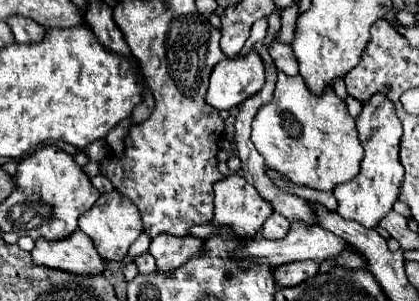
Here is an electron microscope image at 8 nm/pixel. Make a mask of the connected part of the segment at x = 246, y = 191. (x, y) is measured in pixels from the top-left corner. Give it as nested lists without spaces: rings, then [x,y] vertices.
[[[230,175],[214,185],[214,217],[208,225],[192,227],[192,235],[208,239],[218,235],[218,229],[230,229],[230,233],[238,239],[252,239],[260,233],[264,221],[272,215],[272,207],[256,193],[256,189],[240,175]]]

